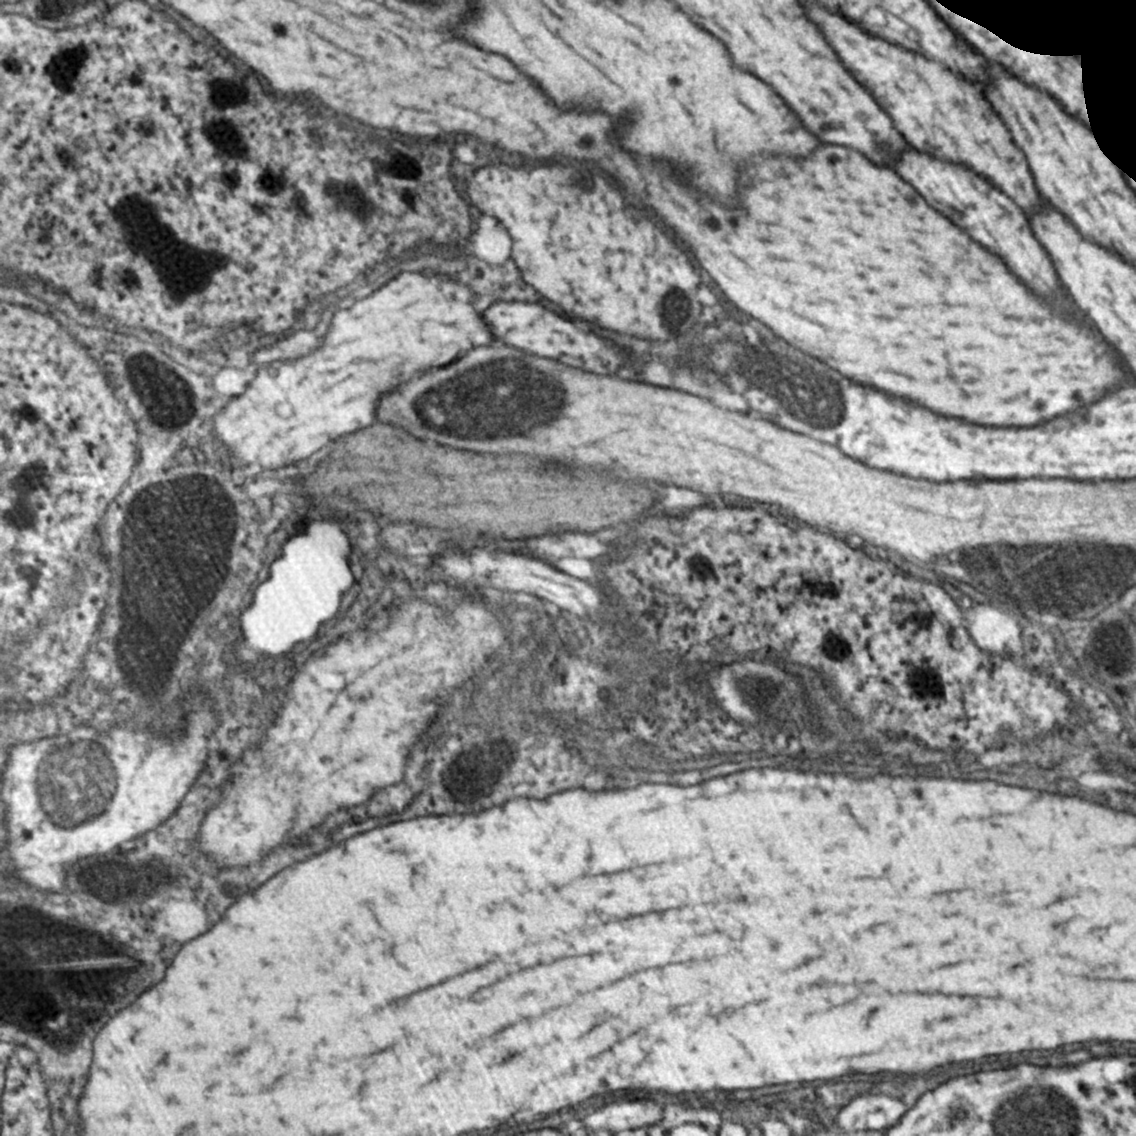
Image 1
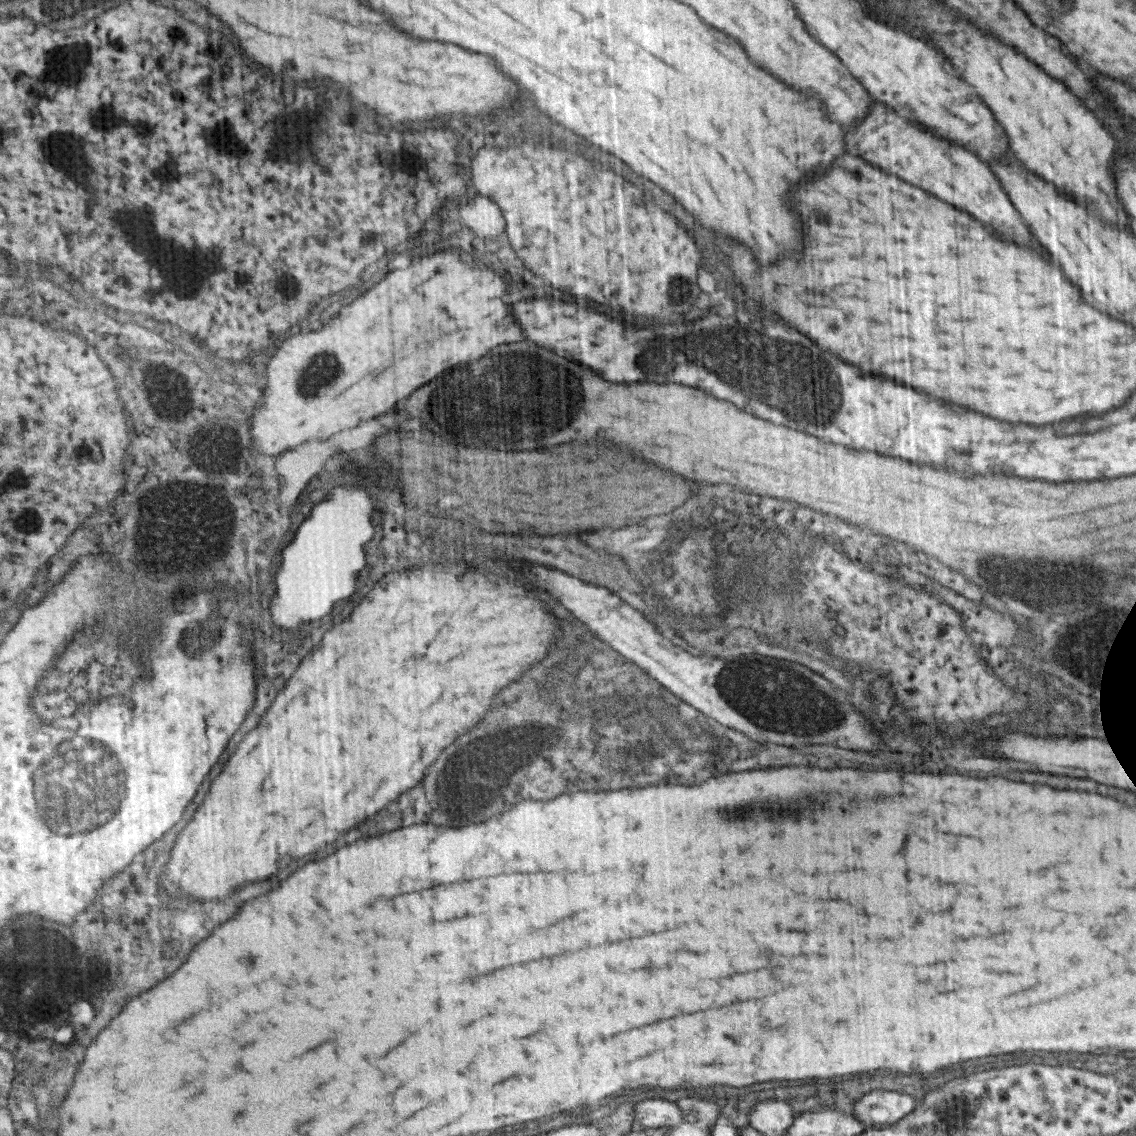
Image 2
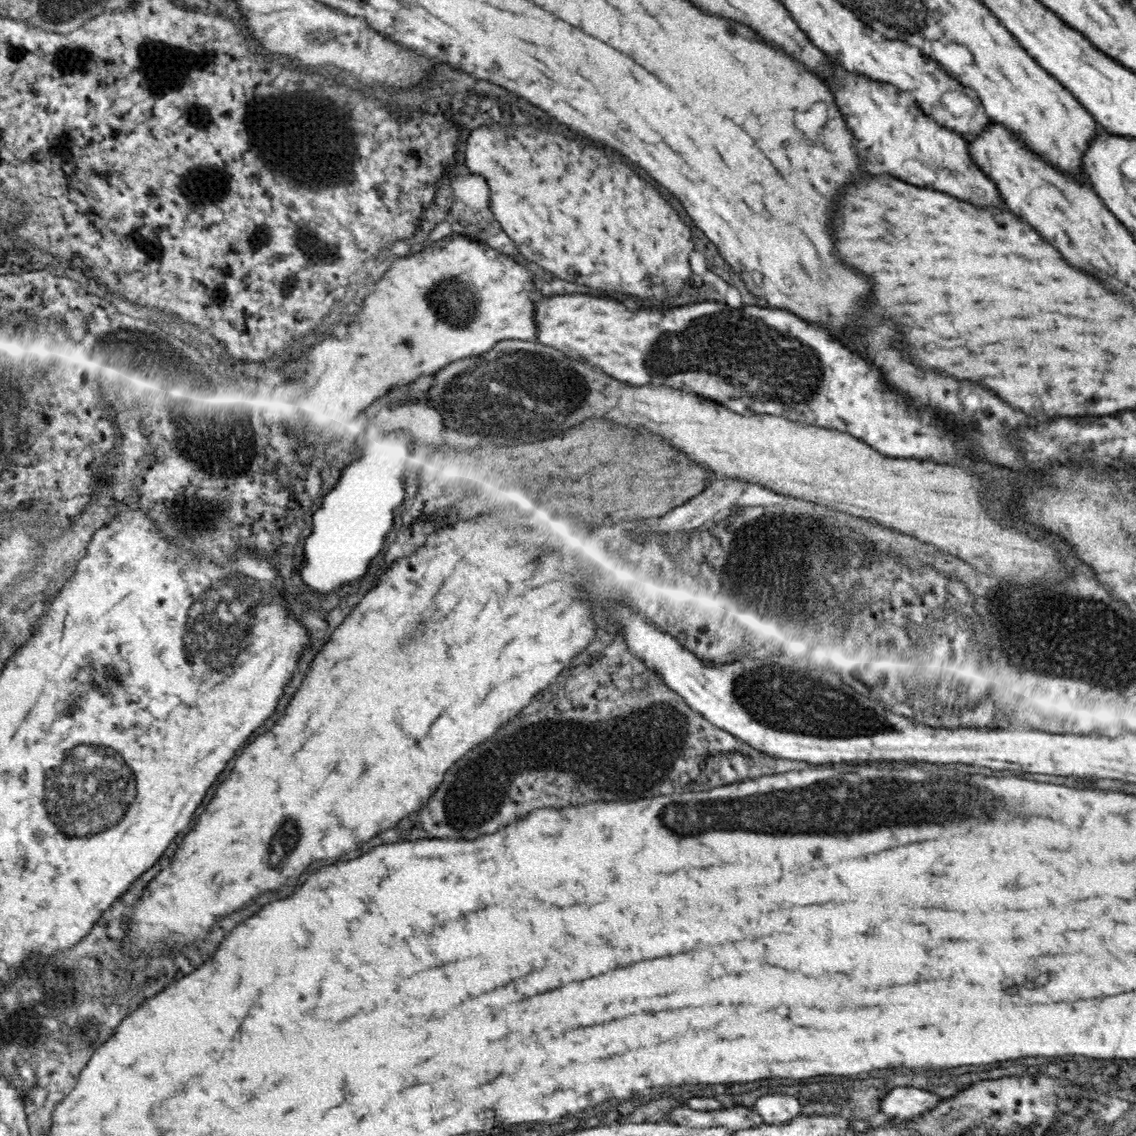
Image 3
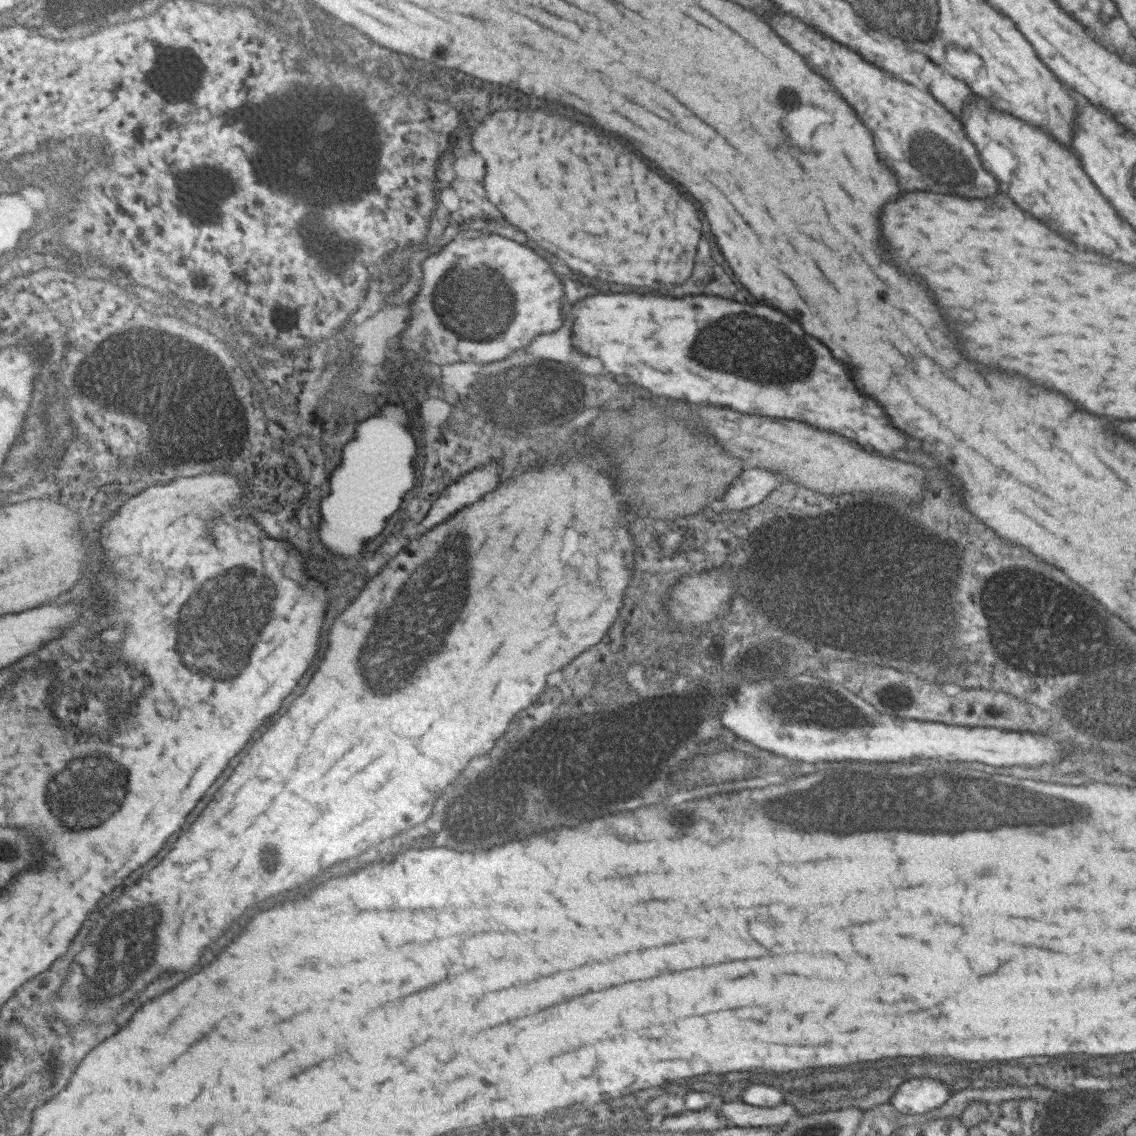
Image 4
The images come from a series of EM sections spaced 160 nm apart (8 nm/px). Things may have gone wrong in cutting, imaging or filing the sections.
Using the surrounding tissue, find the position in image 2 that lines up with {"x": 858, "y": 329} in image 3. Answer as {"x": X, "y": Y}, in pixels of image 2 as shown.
{"x": 864, "y": 331}

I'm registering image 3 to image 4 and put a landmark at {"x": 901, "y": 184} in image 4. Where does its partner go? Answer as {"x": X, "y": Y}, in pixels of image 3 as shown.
{"x": 895, "y": 182}

